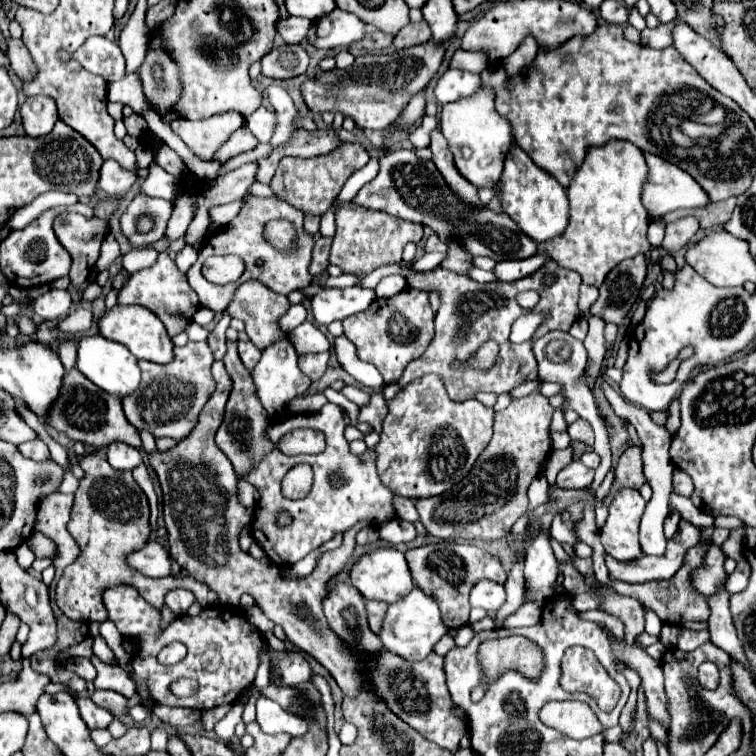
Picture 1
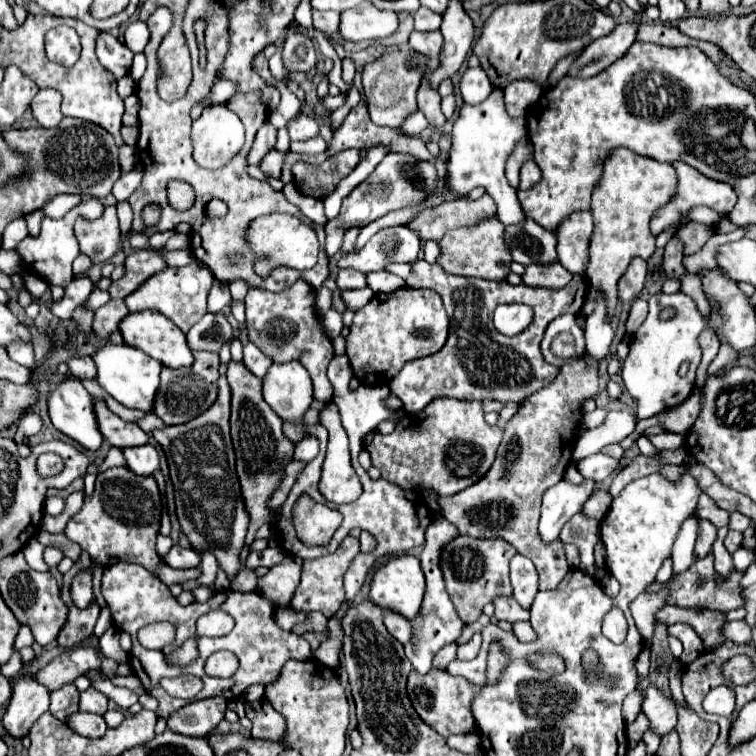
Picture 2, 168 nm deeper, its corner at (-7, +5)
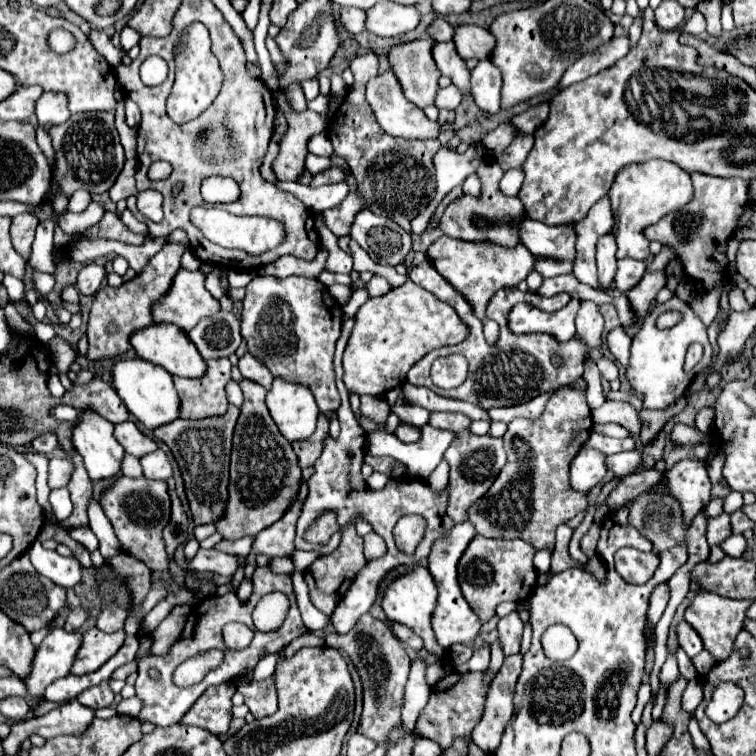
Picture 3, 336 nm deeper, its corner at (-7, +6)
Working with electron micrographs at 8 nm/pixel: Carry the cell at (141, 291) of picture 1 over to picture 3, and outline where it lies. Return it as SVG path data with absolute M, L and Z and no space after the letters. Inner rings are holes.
M181 268L175 274L167 296L153 304L153 320L169 322L189 332L201 318L211 316L219 310L219 302L205 288L205 274L201 270Z

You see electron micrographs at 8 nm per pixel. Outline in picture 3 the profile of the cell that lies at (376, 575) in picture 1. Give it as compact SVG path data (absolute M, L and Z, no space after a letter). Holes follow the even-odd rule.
M415 566L407 574L395 578L385 588L385 594L383 594L383 600L381 600L381 608L383 608L385 616L391 622L401 622L407 628L411 628L417 636L421 636L423 642L425 642L425 650L427 652L443 656L445 650L435 642L435 636L433 636L433 630L431 630L431 614L433 614L435 602L437 602L437 588L435 588L435 582L433 582L429 570L425 566Z

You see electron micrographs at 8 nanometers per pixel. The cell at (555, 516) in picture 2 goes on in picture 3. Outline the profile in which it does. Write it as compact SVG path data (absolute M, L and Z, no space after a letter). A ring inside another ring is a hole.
M583 448L571 464L571 476L569 476L571 490L587 494L597 484L601 484L607 476L603 460L605 460L605 454L593 448Z

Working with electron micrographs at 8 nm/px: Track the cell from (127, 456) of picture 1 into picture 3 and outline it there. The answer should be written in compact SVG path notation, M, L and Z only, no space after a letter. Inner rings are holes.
M155 450L149 456L143 456L141 458L141 468L143 468L145 478L155 478L155 480L167 480L173 474L171 464L169 464L163 450Z

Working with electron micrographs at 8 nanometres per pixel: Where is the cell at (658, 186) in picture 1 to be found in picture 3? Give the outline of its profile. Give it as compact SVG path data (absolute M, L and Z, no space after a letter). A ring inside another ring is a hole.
M693 172L691 180L695 188L691 202L663 216L663 220L649 226L645 234L649 240L673 246L689 278L703 282L707 290L711 290L713 286L723 288L727 270L727 258L725 258L727 242L735 232L737 216L747 208L745 204L749 204L747 182L741 178L715 178L699 172Z

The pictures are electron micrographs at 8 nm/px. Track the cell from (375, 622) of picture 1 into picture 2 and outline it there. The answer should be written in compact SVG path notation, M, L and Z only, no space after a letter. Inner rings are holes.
M385 611L383 613L383 621L385 621L385 627L389 629L389 633L399 641L399 643L407 643L411 639L411 633L413 633L413 627L411 623L405 619L405 617L399 617L399 613L391 613L391 611Z

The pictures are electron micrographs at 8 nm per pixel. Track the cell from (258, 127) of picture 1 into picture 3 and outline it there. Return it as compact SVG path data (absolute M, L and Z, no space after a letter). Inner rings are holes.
M321 132L319 136L311 136L307 148L309 148L309 152L319 154L319 156L331 156L331 154L333 154L331 140L329 140L329 136L327 136L325 132Z

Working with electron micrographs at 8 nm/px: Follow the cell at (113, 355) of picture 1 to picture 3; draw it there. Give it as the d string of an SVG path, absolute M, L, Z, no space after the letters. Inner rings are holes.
M137 356L119 360L111 366L111 384L113 384L115 392L119 394L119 398L123 400L123 404L127 406L127 410L145 428L153 430L153 428L159 428L159 426L179 418L179 396L173 388L173 378L165 368L151 364Z

